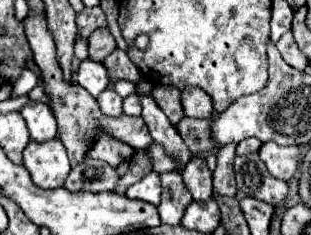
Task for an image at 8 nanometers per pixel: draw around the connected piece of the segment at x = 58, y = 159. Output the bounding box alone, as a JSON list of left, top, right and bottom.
[24,138,70,188]

